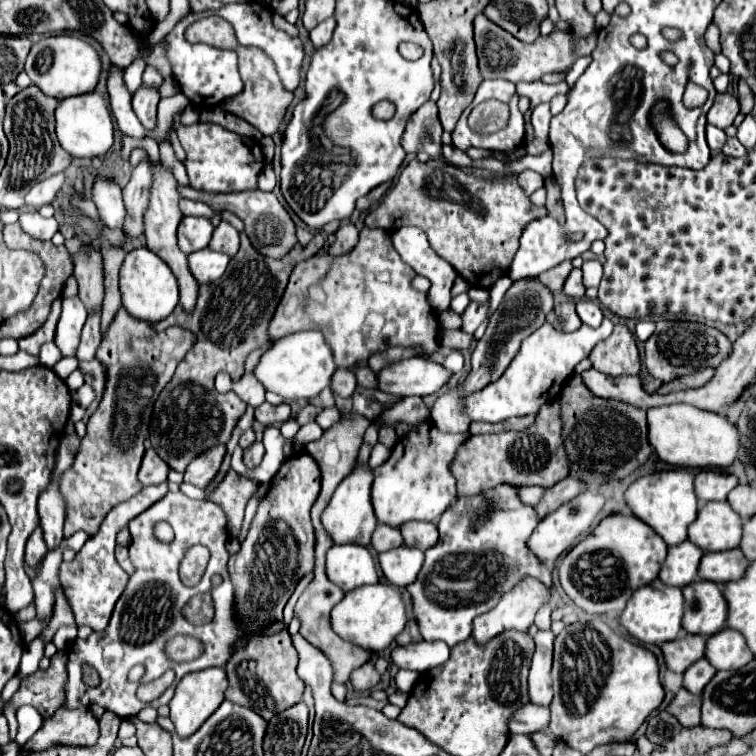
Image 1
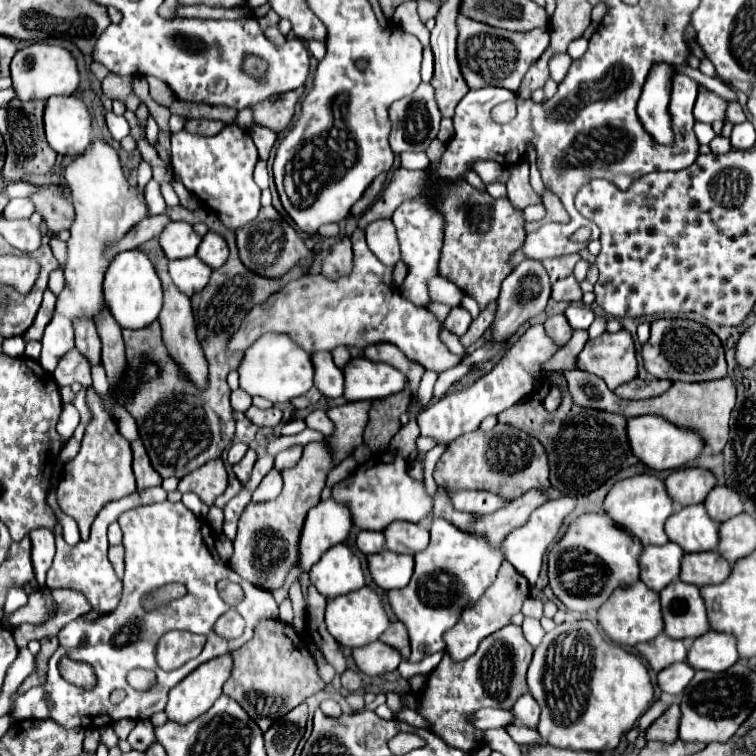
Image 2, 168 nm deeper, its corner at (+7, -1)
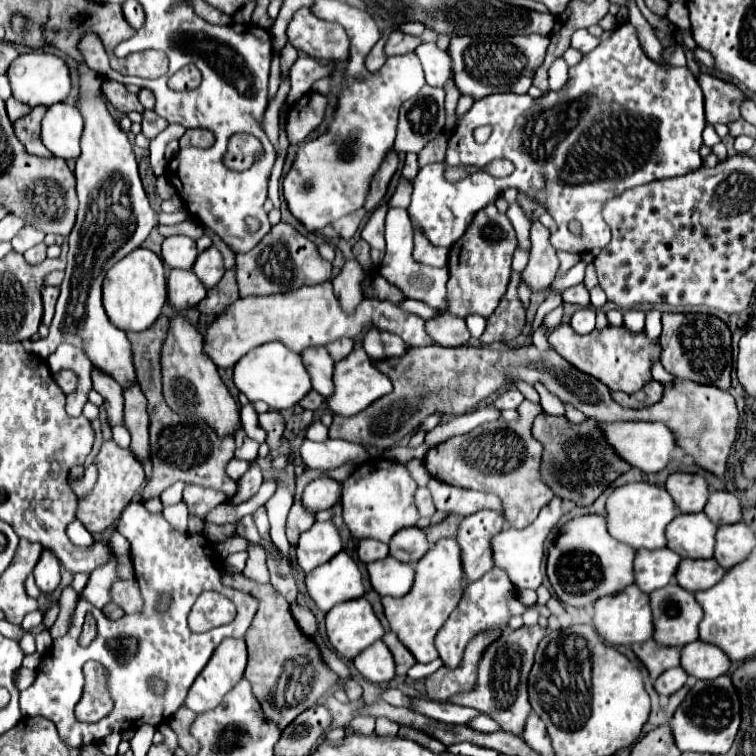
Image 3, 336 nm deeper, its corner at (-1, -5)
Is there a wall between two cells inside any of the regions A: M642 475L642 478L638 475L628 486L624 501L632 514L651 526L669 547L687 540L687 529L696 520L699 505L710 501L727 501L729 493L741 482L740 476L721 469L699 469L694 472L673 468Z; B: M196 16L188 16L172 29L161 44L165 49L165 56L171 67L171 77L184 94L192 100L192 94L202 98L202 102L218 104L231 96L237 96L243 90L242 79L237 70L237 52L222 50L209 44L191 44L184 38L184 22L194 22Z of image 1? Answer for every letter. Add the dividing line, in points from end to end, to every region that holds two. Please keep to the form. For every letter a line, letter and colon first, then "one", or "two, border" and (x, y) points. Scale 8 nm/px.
A: two, border (695, 472), (693, 491), (699, 504)
B: one

